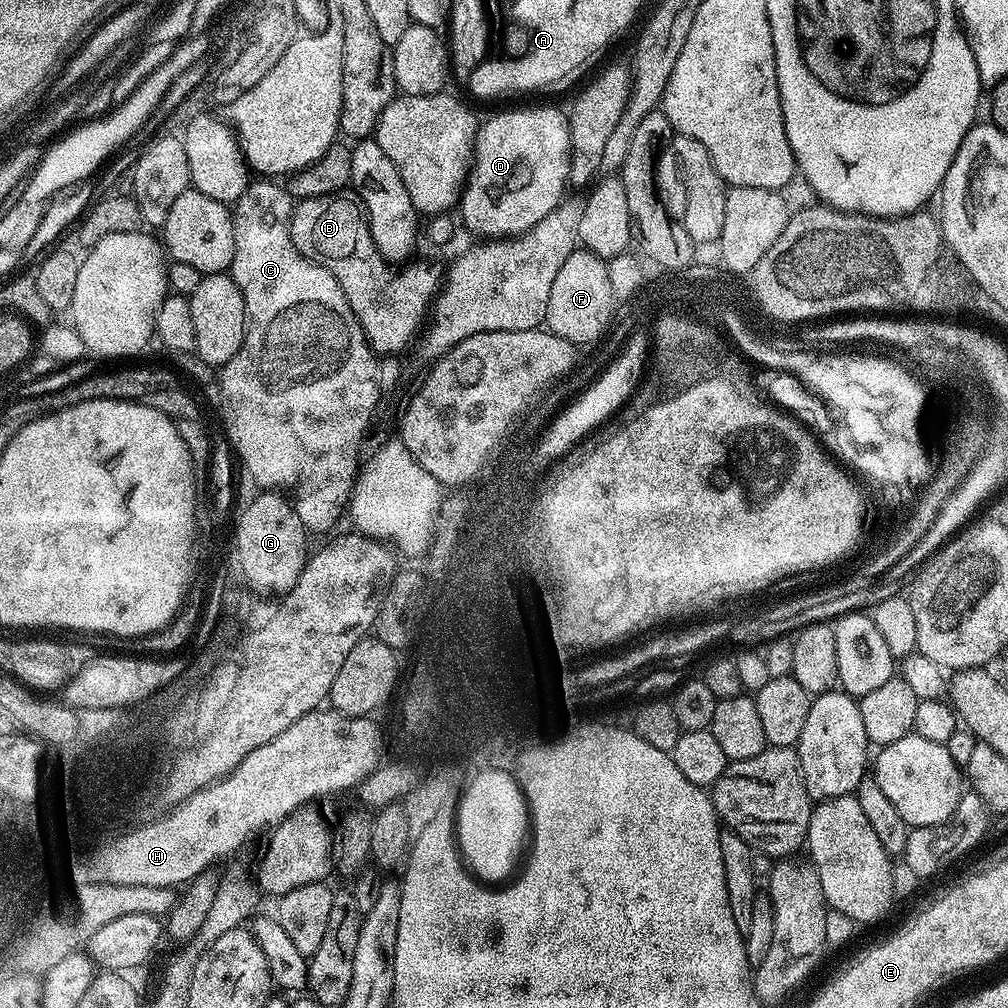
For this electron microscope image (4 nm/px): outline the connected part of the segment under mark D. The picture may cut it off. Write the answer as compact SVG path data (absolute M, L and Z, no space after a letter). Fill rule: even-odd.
M520 108L517 112L500 112L497 116L490 117L485 124L483 121L482 127L476 134L472 167L458 205L458 213L460 212L461 216L459 216L459 219L462 224L462 219L464 219L465 226L476 235L476 238L511 238L520 236L523 232L529 232L535 224L542 222L542 218L546 218L546 214L550 214L550 210L557 208L560 205L560 201L565 199L566 192L564 192L564 187L569 187L570 184L568 167L570 166L571 157L568 117L563 111L560 113L556 108Z

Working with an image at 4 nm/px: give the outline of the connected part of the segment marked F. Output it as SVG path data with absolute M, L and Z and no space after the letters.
M577 250L562 262L562 270L554 278L554 286L550 286L550 302L546 302L544 324L547 331L554 333L558 338L571 337L572 340L593 341L593 337L601 337L609 327L605 313L614 312L614 293L608 281L608 264L587 250Z

